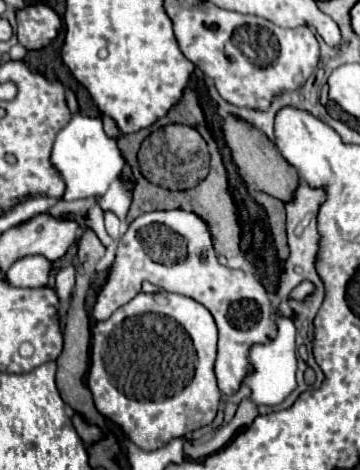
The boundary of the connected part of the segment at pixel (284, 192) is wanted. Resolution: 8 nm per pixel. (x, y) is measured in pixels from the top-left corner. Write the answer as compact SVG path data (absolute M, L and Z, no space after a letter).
M228 116L222 124L222 134L224 134L224 140L226 140L230 152L232 152L232 160L238 166L238 172L240 172L240 176L246 182L250 192L254 192L254 190L266 192L282 202L290 202L294 198L294 192L300 184L300 176L298 176L296 168L292 168L280 156L274 142L270 142L262 130L248 124L246 120L240 120L236 116Z

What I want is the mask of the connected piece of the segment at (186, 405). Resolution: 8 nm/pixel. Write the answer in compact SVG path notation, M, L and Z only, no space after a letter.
M166 290L154 294L140 292L134 300L120 306L108 320L96 322L92 330L88 388L94 394L98 412L116 422L130 440L140 444L140 448L148 450L160 448L174 438L182 438L188 432L212 424L222 398L214 376L216 342L216 322L200 302Z

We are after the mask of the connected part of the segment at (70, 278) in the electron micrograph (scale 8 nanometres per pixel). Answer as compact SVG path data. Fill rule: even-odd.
M64 268L56 276L56 286L60 288L60 294L58 294L60 302L70 300L70 296L72 296L72 290L74 290L74 272L76 272L74 268Z

